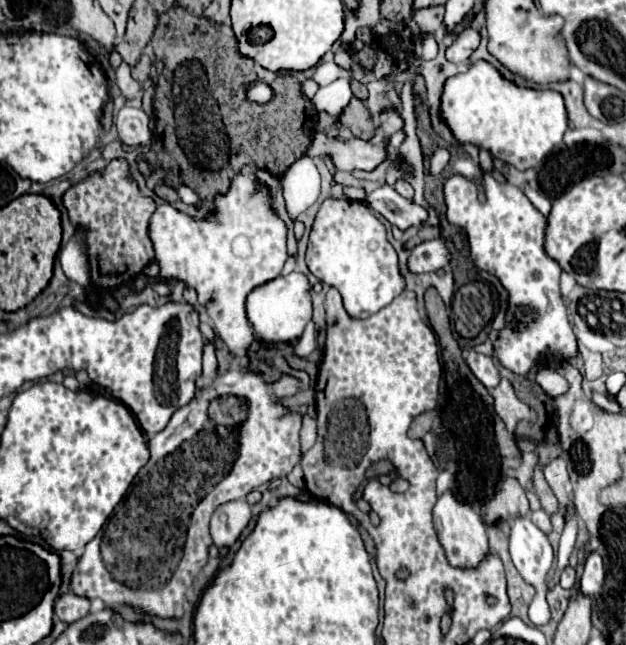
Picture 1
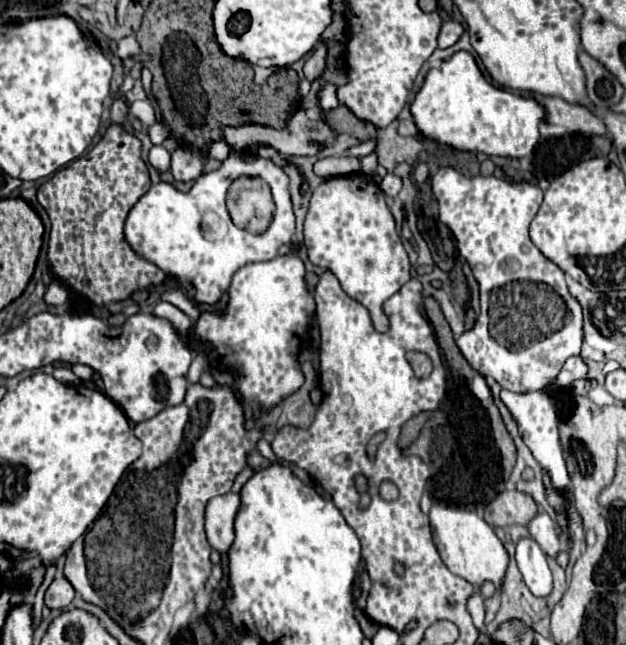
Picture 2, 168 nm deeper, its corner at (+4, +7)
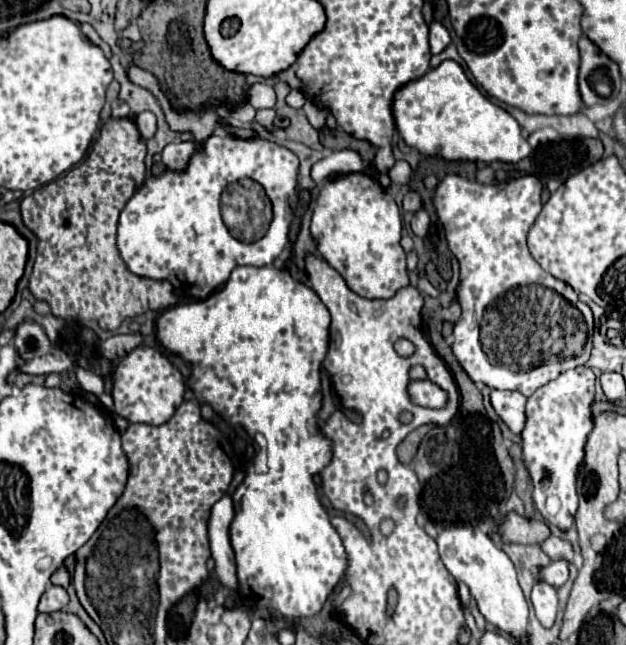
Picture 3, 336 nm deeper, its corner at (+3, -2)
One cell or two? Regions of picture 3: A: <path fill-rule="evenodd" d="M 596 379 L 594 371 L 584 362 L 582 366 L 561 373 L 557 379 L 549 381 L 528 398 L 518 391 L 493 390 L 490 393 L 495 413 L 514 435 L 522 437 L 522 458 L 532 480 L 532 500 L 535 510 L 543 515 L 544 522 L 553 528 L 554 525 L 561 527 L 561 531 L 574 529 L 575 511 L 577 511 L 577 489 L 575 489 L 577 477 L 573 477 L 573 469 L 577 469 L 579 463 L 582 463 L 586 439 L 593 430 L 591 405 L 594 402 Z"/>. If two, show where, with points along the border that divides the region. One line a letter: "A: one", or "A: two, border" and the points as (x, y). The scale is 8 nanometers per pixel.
A: two, border (526, 398), (525, 422), (521, 436)

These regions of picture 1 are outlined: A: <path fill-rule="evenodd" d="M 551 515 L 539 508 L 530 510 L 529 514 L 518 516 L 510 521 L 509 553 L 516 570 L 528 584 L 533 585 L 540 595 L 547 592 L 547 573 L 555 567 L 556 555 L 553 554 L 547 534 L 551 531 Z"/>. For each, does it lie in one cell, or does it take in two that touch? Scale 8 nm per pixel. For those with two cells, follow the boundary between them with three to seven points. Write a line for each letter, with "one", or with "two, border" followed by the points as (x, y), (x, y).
A: two, border (529, 514), (529, 518), (546, 534)

